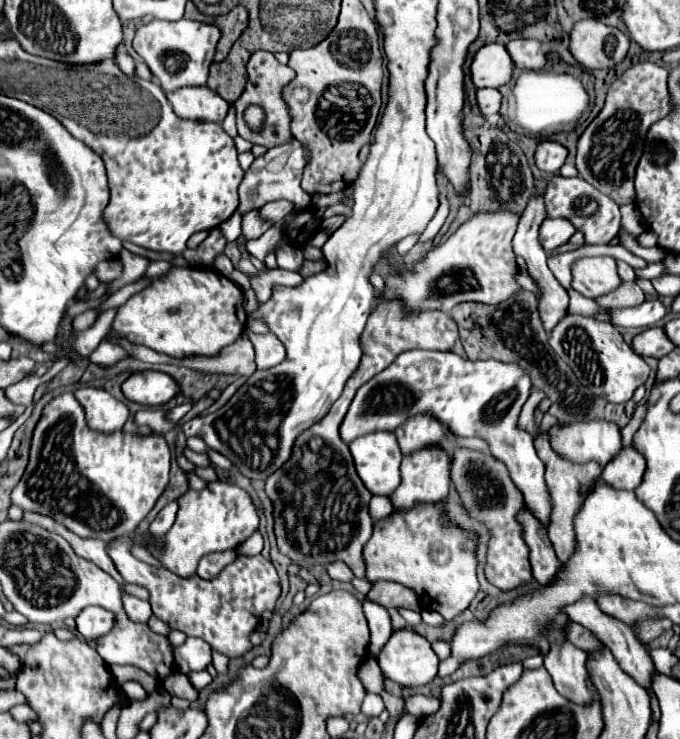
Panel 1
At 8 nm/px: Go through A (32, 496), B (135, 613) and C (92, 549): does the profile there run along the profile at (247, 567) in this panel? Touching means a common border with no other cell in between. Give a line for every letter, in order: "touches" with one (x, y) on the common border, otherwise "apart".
A: touches (119, 536)
B: touches (151, 607)
C: touches (113, 564)

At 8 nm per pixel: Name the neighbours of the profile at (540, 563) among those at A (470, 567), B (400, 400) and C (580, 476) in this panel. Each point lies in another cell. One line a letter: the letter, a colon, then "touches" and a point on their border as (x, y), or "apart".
A: apart
B: touches (535, 518)
C: touches (553, 547)

